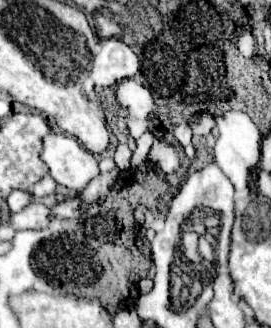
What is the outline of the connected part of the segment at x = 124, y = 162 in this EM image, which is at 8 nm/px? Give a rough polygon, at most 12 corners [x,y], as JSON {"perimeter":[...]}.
{"perimeter":[[127,144],[115,150],[115,162],[119,170],[131,168],[131,156]]}

